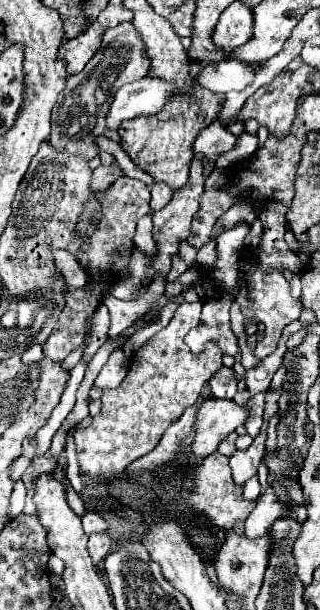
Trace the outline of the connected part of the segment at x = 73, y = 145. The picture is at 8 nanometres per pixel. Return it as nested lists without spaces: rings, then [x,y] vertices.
[[[121,23],[113,29],[107,29],[101,41],[101,47],[97,55],[85,65],[85,69],[77,75],[71,75],[67,79],[65,89],[57,95],[57,103],[53,107],[53,117],[51,117],[51,145],[59,151],[69,151],[75,155],[83,155],[87,159],[93,159],[99,151],[95,145],[95,135],[107,135],[109,139],[119,143],[119,133],[109,131],[105,127],[105,115],[107,109],[113,101],[115,91],[129,83],[143,79],[147,75],[149,63],[145,59],[143,43],[139,39],[139,33],[131,23]]]

